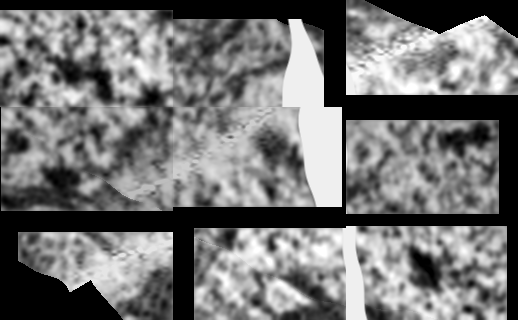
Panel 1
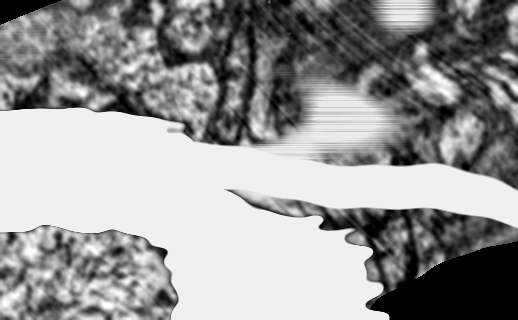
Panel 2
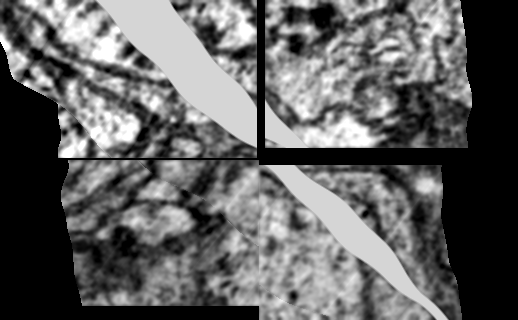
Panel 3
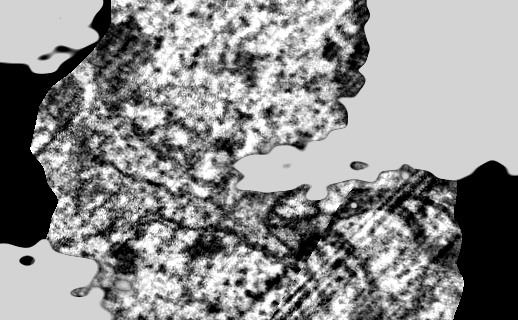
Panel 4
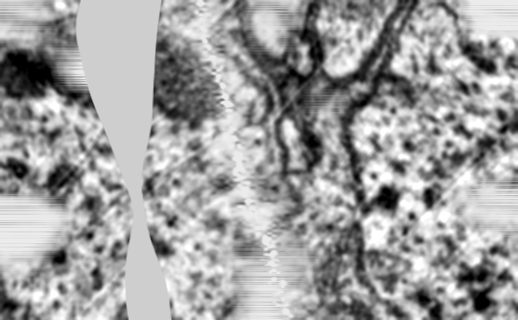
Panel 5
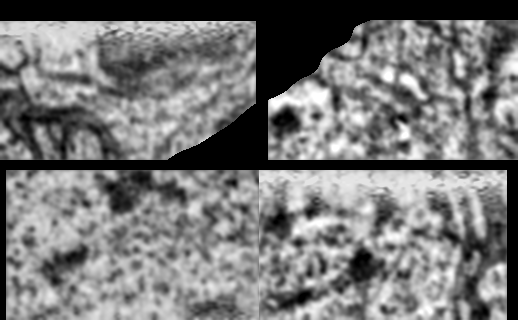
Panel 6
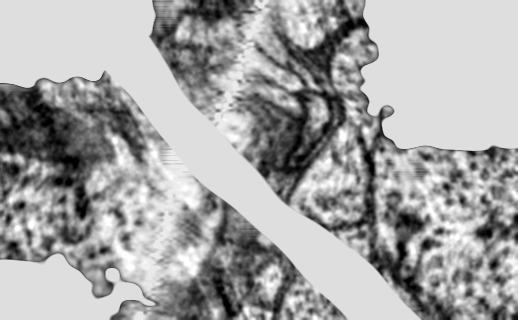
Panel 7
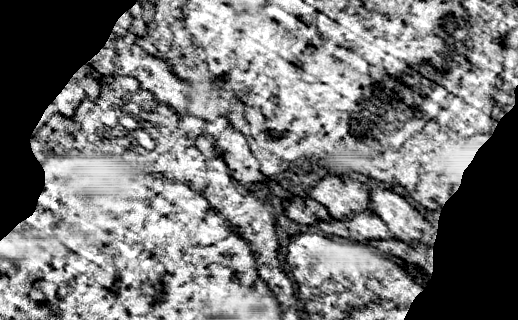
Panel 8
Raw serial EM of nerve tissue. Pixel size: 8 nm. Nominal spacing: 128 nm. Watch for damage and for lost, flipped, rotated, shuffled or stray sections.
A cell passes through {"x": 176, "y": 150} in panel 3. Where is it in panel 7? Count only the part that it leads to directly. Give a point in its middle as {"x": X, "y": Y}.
{"x": 317, "y": 105}

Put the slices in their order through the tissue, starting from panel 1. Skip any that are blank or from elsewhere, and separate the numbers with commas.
1, 4, 6, 5, 8, 3, 7, 2

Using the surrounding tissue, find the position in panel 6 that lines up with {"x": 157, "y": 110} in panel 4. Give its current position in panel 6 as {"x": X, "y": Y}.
{"x": 503, "y": 69}

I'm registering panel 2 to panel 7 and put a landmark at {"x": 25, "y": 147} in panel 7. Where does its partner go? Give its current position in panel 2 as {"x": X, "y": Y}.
{"x": 475, "y": 54}

